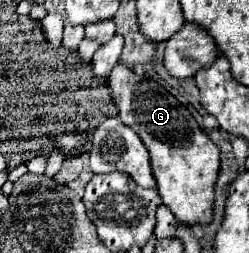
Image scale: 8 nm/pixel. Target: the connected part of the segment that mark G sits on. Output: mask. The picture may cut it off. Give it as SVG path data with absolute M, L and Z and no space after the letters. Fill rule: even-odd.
M118 63L108 77L108 89L110 89L110 95L116 103L116 107L118 107L118 119L124 121L124 125L132 127L140 135L140 139L144 141L146 149L150 151L150 165L152 165L152 173L156 177L156 185L158 185L158 193L162 197L162 203L174 213L174 217L180 223L186 223L186 225L208 223L212 217L212 199L214 199L212 189L216 183L218 169L220 169L218 147L198 127L198 123L190 115L190 111L174 95L170 95L164 87L160 87L156 79L136 75L130 67Z

